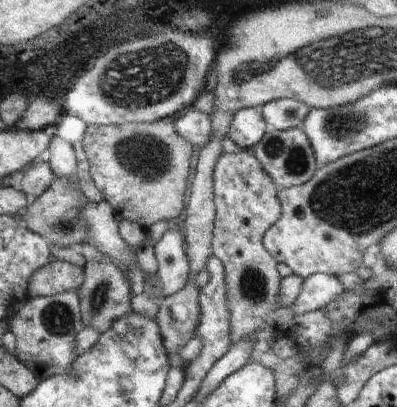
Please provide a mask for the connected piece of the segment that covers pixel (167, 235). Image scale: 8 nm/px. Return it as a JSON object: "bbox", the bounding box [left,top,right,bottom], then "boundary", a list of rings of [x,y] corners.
{"bbox":[154,228,191,297],"boundary":[[[180,228],[165,232],[160,238],[160,241],[154,245],[154,253],[157,259],[156,273],[158,274],[159,280],[163,283],[165,297],[175,294],[187,284],[191,273],[191,265],[187,256],[187,245]]]}

